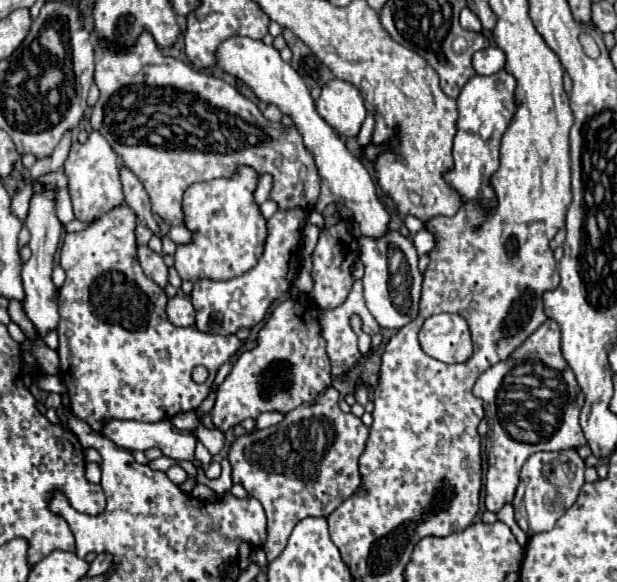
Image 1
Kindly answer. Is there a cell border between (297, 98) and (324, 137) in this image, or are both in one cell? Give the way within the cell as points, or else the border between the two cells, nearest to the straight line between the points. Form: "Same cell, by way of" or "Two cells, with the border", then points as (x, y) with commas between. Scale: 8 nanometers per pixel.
Same cell, by way of (311, 115)

